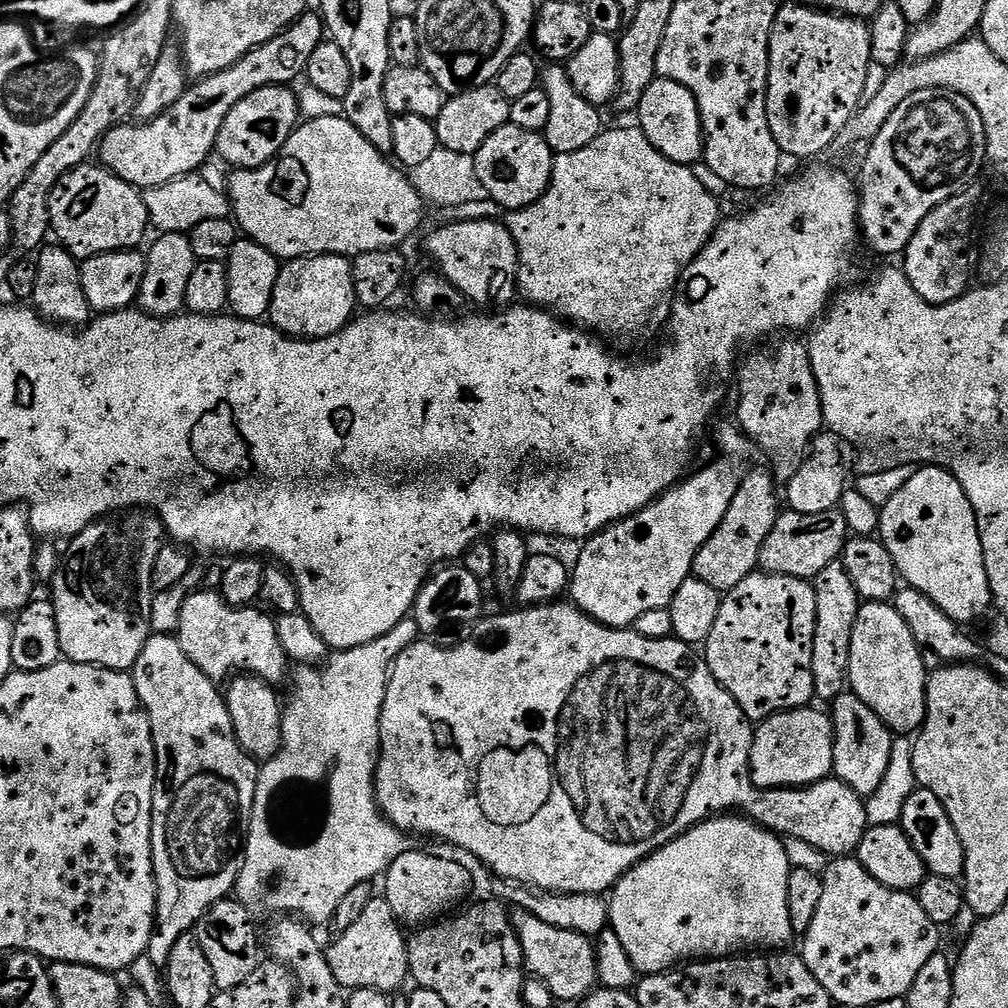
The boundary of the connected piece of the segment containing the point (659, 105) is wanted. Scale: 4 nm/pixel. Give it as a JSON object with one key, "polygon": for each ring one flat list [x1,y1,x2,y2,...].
{"polygon":[[659,78,650,82,650,86,646,86,646,94,642,94,642,102,638,109,639,116,638,127,646,134,646,138,650,138,650,142,663,156,670,158,670,162,692,166,695,165,695,160,699,161,703,157,704,133,700,131,698,102,694,102,694,94,690,94,690,90,686,90,686,86,682,86,673,80]]}

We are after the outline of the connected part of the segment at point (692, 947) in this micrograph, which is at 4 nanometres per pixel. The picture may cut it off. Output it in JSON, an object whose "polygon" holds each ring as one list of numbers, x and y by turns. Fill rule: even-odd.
{"polygon":[[716,814,701,824,696,824,689,832,682,833,674,838,666,846,662,846,657,852,640,861,635,868,620,878,615,888,611,889,608,900,608,919,610,928,616,932,622,948,629,955,633,966,644,974,662,972,673,966,683,965,685,962,699,962,709,958,727,958,737,954,747,953,749,950,780,950,794,939,794,933,790,926,790,910,788,909,788,859,781,837,767,828,740,814]]}

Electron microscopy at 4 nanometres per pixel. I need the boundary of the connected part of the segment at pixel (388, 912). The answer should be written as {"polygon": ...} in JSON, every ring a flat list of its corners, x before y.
{"polygon":[[374,898,370,906,350,926,350,930,339,933,332,945,327,945,326,955,328,965,338,978,338,982,345,990,358,988,373,988,379,992,395,994,404,984,404,979,409,979,408,971,408,942,406,932,397,920,386,900]]}

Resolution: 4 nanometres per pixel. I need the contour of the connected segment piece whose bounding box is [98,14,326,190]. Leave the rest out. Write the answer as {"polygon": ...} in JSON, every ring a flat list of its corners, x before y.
{"polygon":[[319,15,301,16,295,24,288,25,270,42,247,52,234,66,216,72,212,76,197,79,182,94,182,98,178,98,178,102,170,106,170,110,166,110,150,123,125,122,119,124,117,128,111,128,98,145,99,163,132,187,141,190,162,186,179,176,193,175,197,170,203,169,200,167,207,162,208,155,210,157,213,155,218,130,222,130,222,122,226,122,226,114,230,114,230,110,234,110,234,106,238,106,238,102,242,102,242,98,246,98,246,94,250,94,255,88,265,88,271,84,295,85,295,80,305,75,310,54,314,54,314,50,324,39,326,39,326,29]]}

